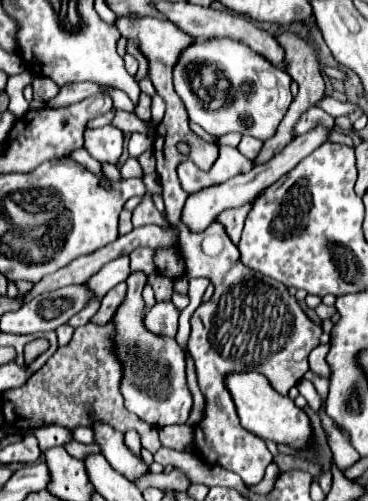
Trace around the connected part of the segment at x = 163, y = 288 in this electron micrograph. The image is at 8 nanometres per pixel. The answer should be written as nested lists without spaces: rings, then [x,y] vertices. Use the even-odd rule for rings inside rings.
[[[152,272],[148,276],[148,284],[154,286],[154,294],[156,294],[156,302],[164,302],[164,300],[172,300],[172,278],[160,274],[160,272]]]

